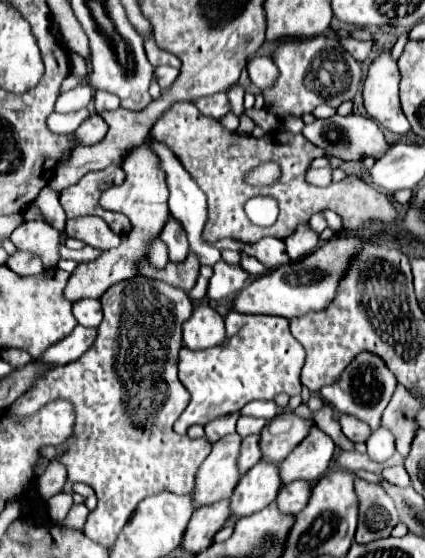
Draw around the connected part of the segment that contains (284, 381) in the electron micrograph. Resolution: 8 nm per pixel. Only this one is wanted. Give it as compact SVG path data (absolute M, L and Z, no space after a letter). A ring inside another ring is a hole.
M231 310L225 316L225 328L227 328L227 338L221 346L199 350L199 352L183 348L179 354L179 380L191 394L189 406L173 426L173 430L179 434L185 434L187 428L193 424L207 424L217 416L239 412L251 400L273 400L273 396L279 392L285 392L289 396L301 392L299 372L305 362L305 348L291 336L287 318L253 316L253 314L239 314Z

